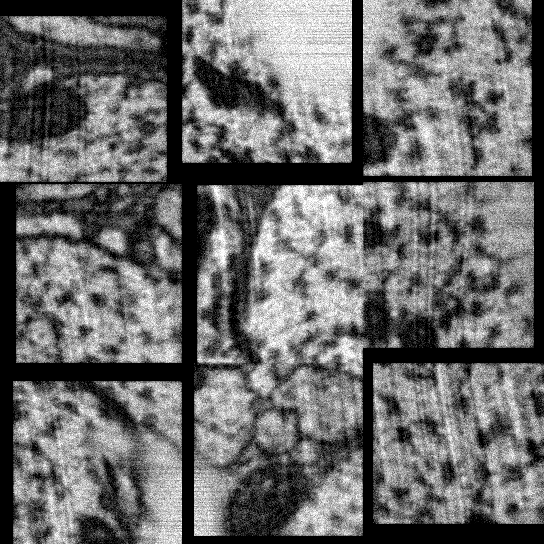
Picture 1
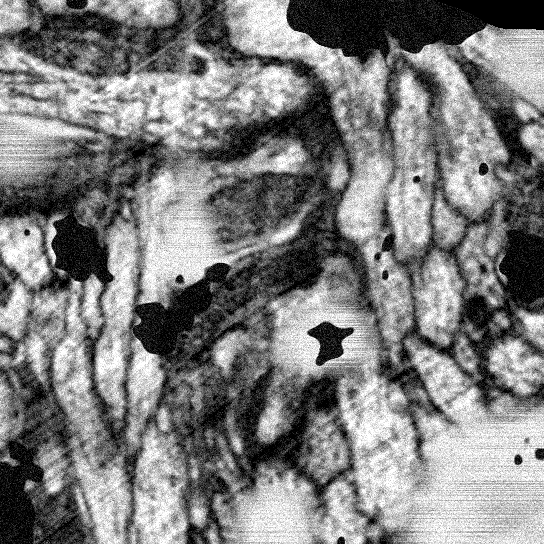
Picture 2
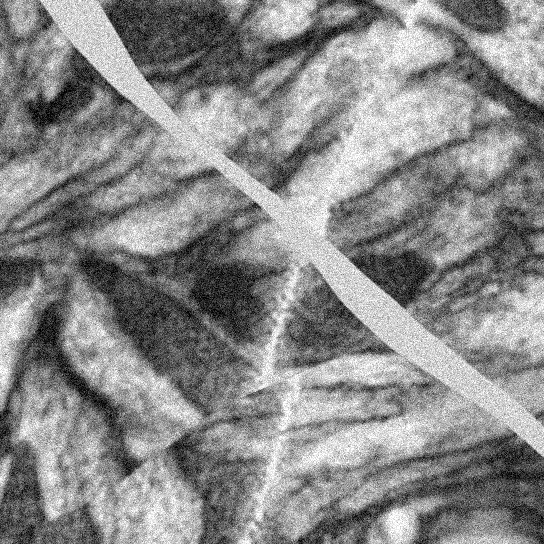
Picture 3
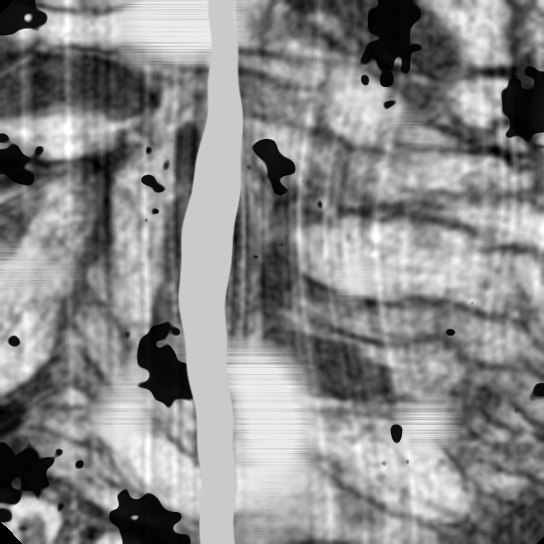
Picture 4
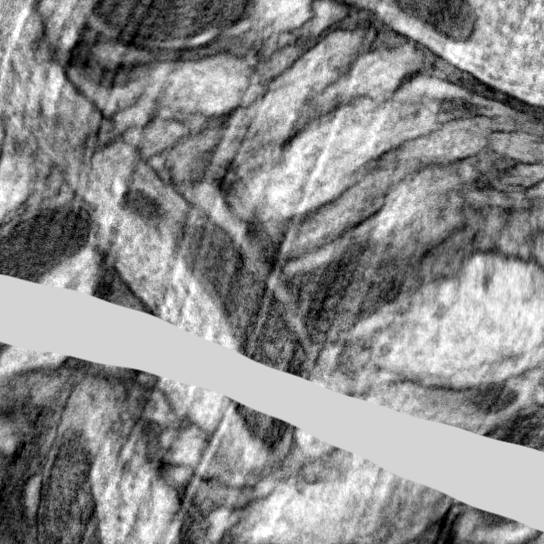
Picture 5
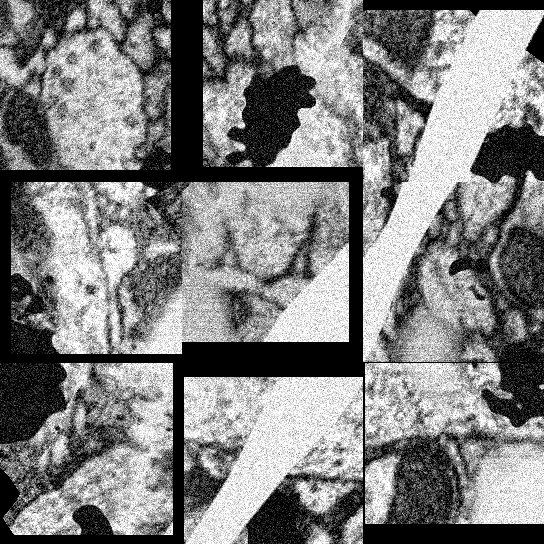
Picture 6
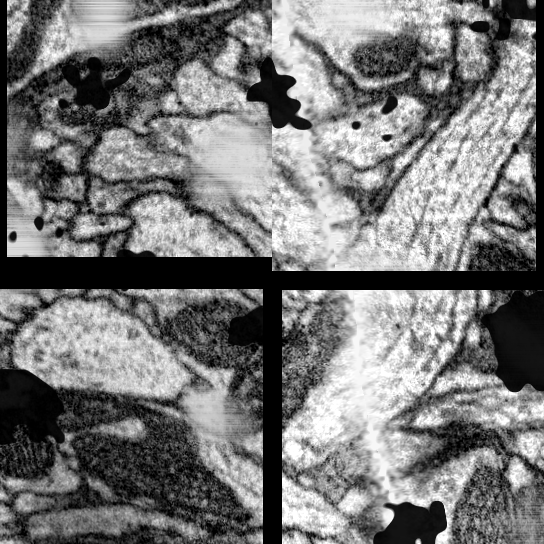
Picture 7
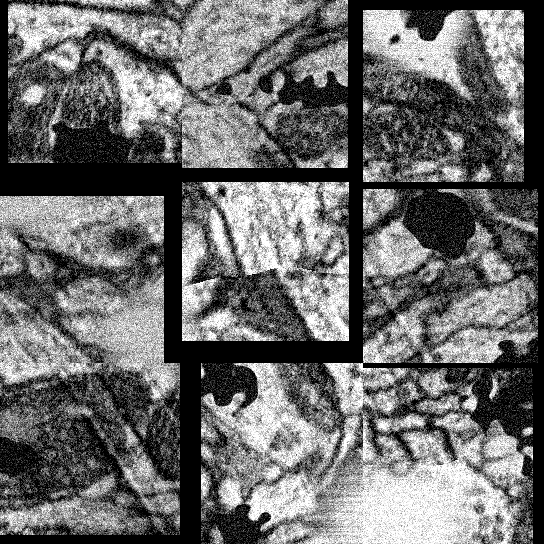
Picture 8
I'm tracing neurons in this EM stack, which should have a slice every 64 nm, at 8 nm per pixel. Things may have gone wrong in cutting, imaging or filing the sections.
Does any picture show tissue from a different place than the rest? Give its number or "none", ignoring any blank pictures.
1

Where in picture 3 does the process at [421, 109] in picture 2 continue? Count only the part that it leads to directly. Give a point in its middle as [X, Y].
[110, 199]

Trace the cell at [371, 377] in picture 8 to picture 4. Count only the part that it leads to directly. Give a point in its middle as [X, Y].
[487, 343]

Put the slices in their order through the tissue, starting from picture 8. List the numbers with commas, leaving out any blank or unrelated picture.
8, 7, 6, 5, 4, 3, 2

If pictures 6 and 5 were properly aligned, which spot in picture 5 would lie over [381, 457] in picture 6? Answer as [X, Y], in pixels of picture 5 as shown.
[95, 259]

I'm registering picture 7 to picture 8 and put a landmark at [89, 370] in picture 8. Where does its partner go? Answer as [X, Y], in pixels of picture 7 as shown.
[103, 389]

